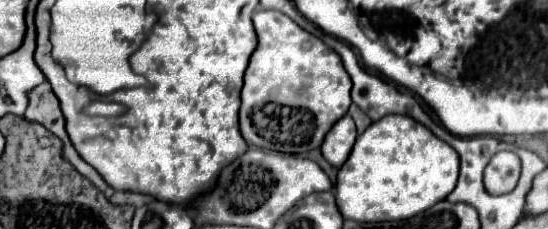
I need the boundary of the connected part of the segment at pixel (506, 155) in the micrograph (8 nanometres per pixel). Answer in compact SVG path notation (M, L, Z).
M498 152L484 170L484 188L492 196L510 192L520 176L520 160L512 152Z

